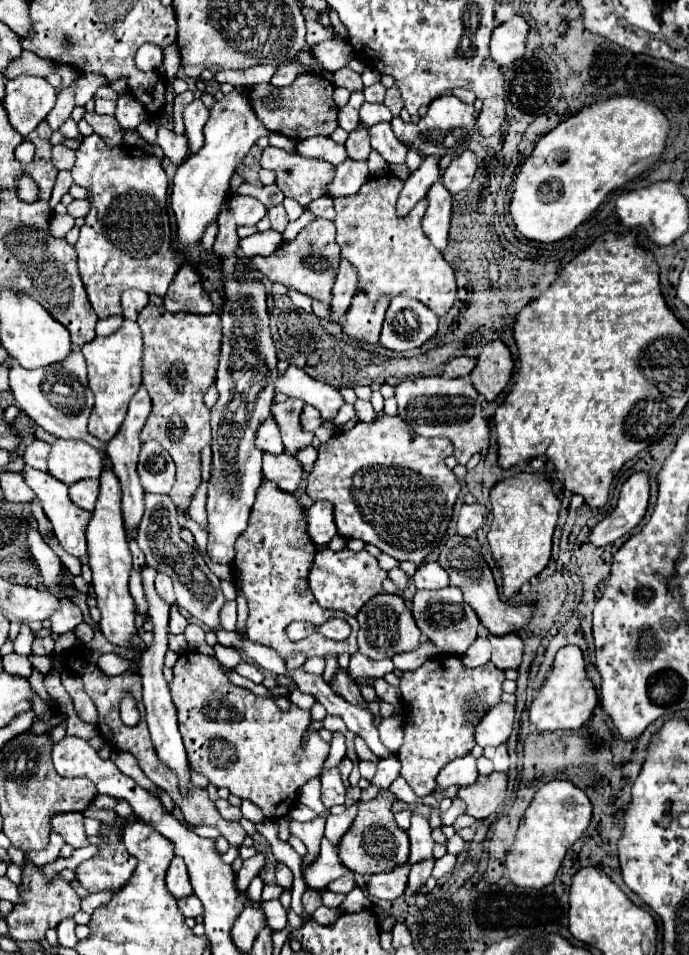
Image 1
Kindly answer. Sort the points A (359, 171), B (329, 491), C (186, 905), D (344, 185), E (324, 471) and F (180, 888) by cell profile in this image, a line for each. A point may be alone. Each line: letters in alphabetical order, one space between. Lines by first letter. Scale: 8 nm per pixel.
A D
B E
C
F

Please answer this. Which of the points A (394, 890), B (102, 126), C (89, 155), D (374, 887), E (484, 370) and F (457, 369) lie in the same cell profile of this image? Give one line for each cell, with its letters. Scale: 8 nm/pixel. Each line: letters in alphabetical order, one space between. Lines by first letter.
A D
B
C
E
F

